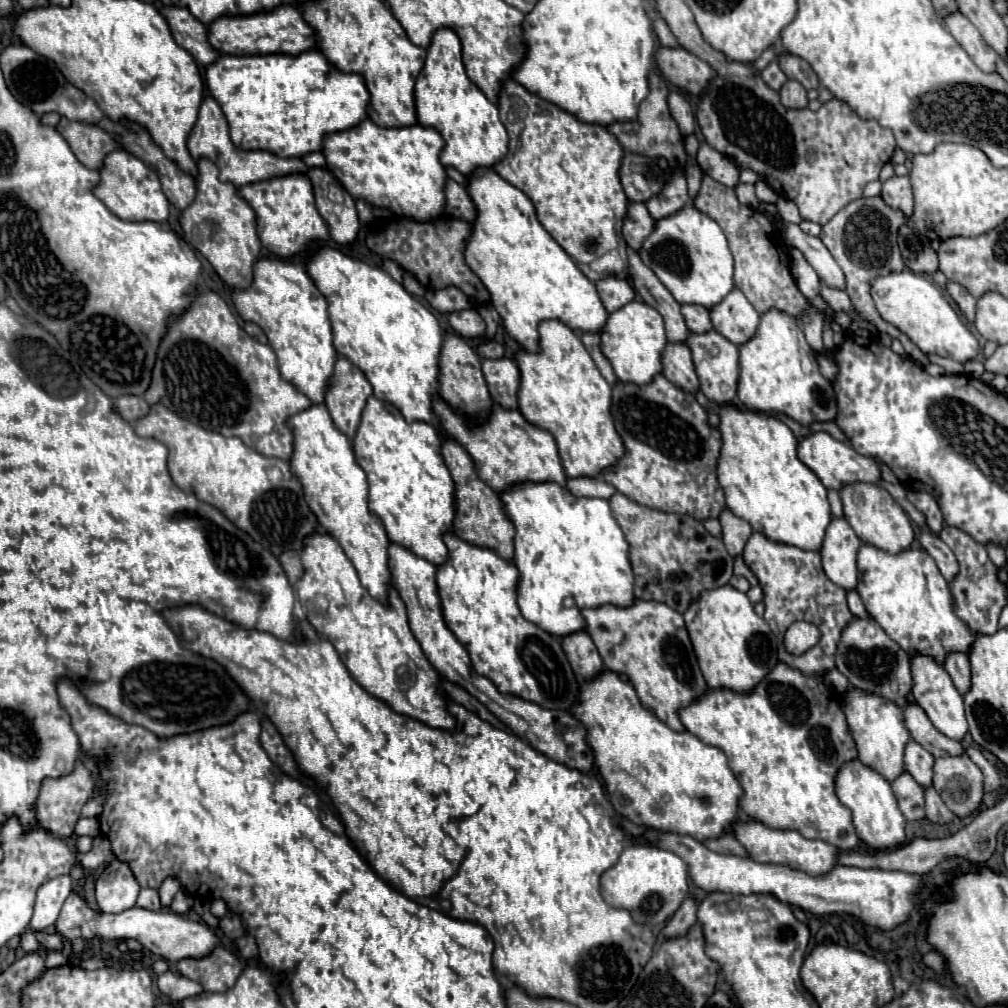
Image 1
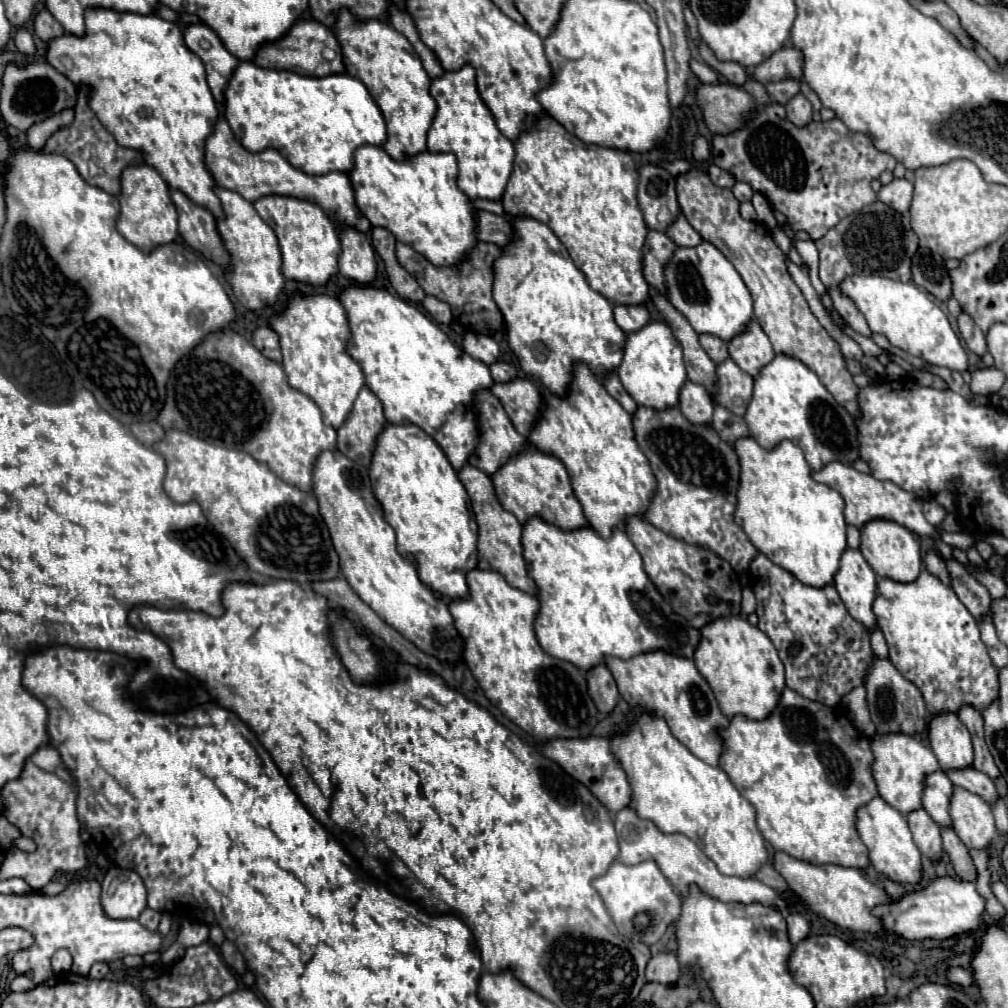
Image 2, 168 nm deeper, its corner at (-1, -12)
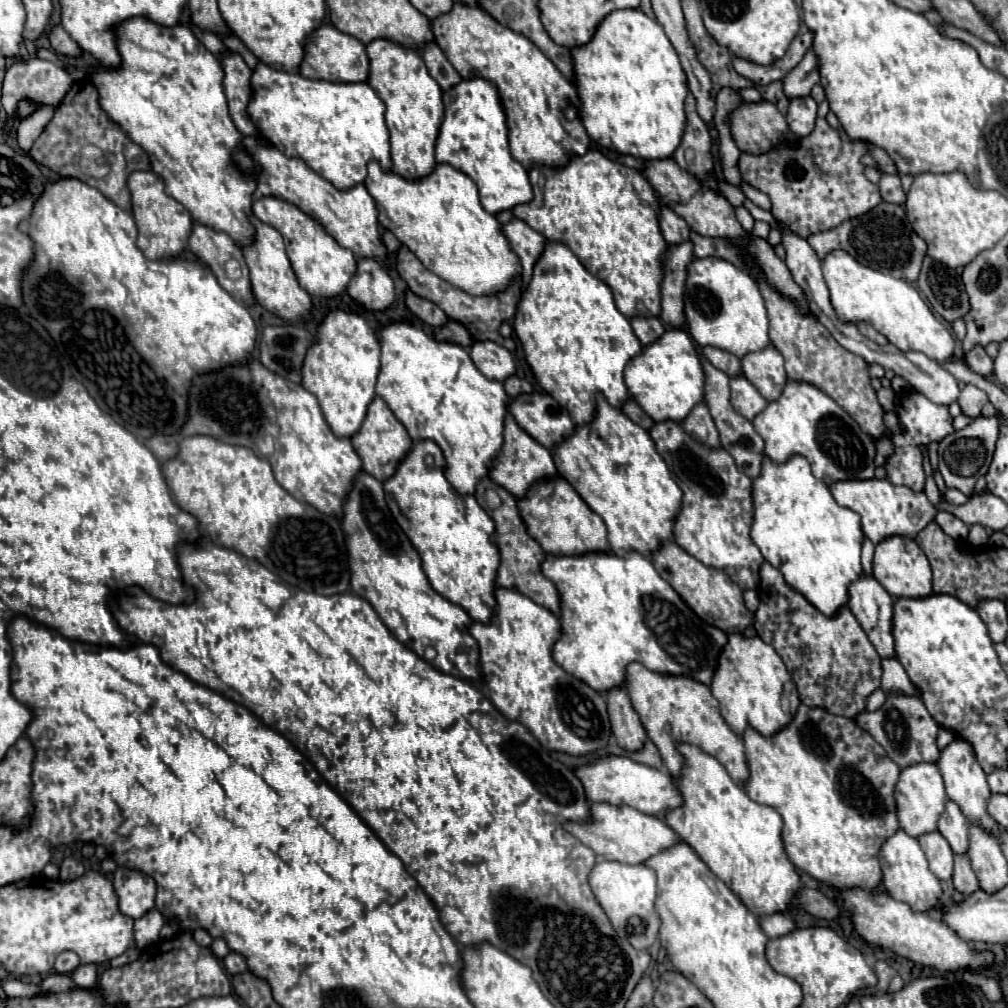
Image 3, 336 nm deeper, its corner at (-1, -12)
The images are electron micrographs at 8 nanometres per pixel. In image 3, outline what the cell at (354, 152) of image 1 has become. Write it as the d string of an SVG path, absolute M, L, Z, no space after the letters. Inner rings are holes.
M371 161L367 165L365 187L377 203L379 223L389 229L401 243L405 243L427 269L443 277L453 287L469 295L495 295L505 291L513 283L515 275L521 275L521 261L511 249L509 239L503 235L501 223L481 207L477 185L451 165L437 165L431 175L419 181L407 181L395 173L383 173L379 163Z

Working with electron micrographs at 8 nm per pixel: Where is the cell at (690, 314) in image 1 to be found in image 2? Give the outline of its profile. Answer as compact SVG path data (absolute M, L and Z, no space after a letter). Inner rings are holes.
M699 335L699 343L701 343L701 347L707 351L707 355L709 355L715 363L719 363L719 361L723 361L723 359L729 357L729 353L727 353L727 343L721 341L721 339L715 337L715 335Z

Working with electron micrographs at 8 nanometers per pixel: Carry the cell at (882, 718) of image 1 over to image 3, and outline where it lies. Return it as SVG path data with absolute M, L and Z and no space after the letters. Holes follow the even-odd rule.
M919 763L911 765L911 769L903 769L899 777L899 785L895 787L895 801L899 809L901 829L911 837L921 837L925 833L937 831L937 823L945 811L947 793L943 787L943 777L935 763Z

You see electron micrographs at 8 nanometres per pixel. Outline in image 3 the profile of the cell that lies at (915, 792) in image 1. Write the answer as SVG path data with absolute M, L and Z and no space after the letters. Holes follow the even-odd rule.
M935 831L935 833L925 833L917 841L929 861L929 869L933 871L933 875L939 881L951 879L953 877L953 853L945 837L939 831Z

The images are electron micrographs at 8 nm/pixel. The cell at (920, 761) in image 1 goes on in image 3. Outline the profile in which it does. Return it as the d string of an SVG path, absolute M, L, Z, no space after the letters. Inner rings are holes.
M947 801L947 809L939 821L939 833L947 839L955 855L967 855L969 851L969 823L953 801Z

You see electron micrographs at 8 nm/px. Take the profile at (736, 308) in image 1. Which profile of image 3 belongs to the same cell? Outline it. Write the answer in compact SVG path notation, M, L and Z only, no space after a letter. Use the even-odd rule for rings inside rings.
M775 347L763 349L763 353L749 353L741 359L741 365L743 375L757 387L757 391L767 401L779 399L787 383L787 373L783 367L783 357Z

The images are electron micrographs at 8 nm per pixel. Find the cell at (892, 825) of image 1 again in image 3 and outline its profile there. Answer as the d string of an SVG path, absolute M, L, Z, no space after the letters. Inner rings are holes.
M899 829L899 833L895 833L891 839L885 841L879 857L881 857L881 867L883 867L883 885L887 887L889 895L895 901L909 903L909 907L917 913L925 913L925 911L939 907L943 889L941 889L939 879L929 871L927 859L923 855L923 849L919 847L917 839L907 837L907 833L903 833L903 829Z

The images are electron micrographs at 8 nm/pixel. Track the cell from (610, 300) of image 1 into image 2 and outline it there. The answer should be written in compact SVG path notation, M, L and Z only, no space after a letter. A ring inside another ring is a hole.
M615 305L613 315L615 315L615 323L625 333L639 331L649 321L649 311L645 309L645 305Z

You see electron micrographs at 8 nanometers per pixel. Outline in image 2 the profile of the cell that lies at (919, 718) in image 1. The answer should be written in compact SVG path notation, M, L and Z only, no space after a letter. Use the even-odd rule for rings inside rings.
M963 767L963 769L945 769L945 775L951 779L953 785L965 787L971 793L979 793L987 803L993 803L997 799L997 791L993 781L977 771L975 767Z

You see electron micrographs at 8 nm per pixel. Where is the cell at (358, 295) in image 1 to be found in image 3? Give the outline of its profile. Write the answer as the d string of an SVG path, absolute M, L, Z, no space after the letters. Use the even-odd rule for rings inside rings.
M391 323L383 327L379 339L383 357L383 373L379 373L377 385L379 397L385 399L395 417L407 427L413 441L431 439L439 445L445 457L447 481L461 495L473 495L477 483L489 475L489 469L503 447L503 423L509 405L509 395L505 393L503 383L483 377L461 345L439 343L427 337L419 327L407 323Z

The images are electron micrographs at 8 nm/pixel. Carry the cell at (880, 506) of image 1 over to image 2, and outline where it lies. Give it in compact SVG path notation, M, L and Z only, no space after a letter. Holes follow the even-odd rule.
M873 519L861 527L859 551L871 565L871 569L881 577L909 583L915 581L921 571L921 547L917 535L913 535L907 527L889 519Z

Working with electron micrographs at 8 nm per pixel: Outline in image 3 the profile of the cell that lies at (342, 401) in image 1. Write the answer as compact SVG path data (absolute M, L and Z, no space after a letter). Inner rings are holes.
M375 397L375 405L371 405L371 413L367 413L367 421L363 421L363 429L359 429L355 437L351 437L351 443L355 445L359 457L363 457L363 469L377 481L387 481L389 477L393 477L399 463L413 447L407 429L401 421L397 421L397 417L391 413L381 397Z

